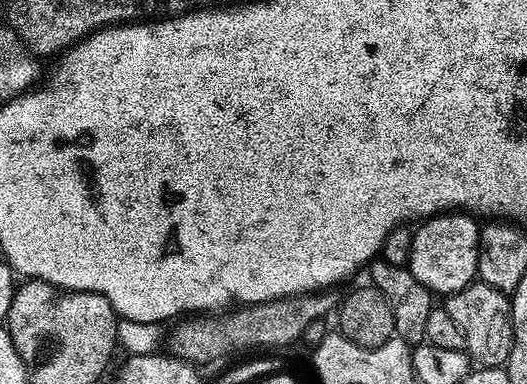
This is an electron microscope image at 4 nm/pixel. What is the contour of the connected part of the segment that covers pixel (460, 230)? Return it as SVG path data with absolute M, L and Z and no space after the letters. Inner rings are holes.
M449 212L425 218L415 227L410 248L409 272L433 295L456 294L477 281L481 223L471 214Z

